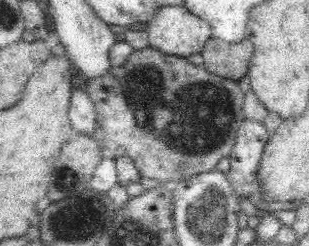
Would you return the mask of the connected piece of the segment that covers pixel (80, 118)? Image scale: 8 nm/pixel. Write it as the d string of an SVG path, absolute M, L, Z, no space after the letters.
M75 80L71 89L68 106L71 126L75 132L92 135L96 123L96 110L90 96L84 91L82 85Z

